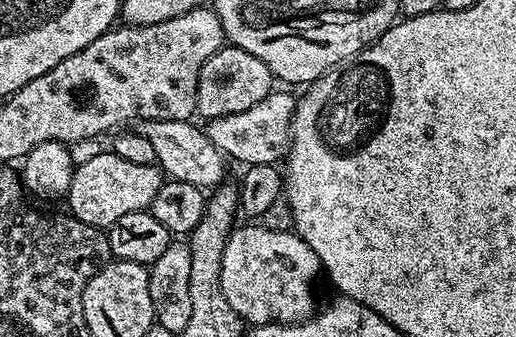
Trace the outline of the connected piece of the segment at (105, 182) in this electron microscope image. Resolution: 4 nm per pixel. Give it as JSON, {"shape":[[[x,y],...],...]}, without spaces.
{"shape":[[[105,150],[74,167],[67,193],[68,211],[79,222],[87,222],[87,226],[107,230],[119,222],[123,214],[146,211],[155,194],[159,194],[162,183],[163,173],[157,164],[138,166],[135,162],[119,158],[112,150]]]}

